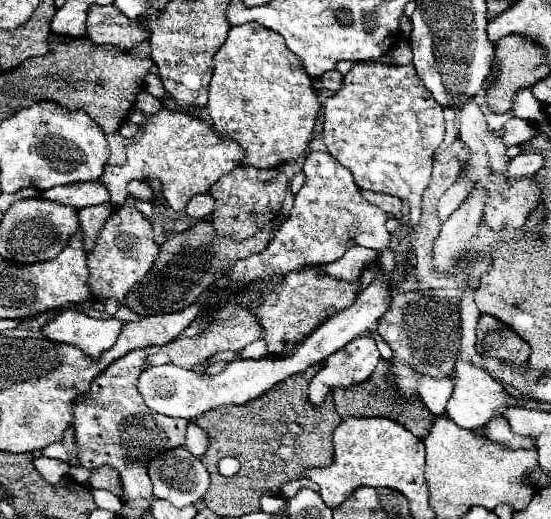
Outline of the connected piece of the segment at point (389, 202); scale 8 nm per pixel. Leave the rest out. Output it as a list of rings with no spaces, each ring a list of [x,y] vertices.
[[[361,192],[361,196],[371,204],[371,206],[377,206],[381,208],[383,212],[387,214],[399,214],[401,212],[401,200],[395,198],[395,196],[385,196],[385,194],[379,194],[379,192]]]

